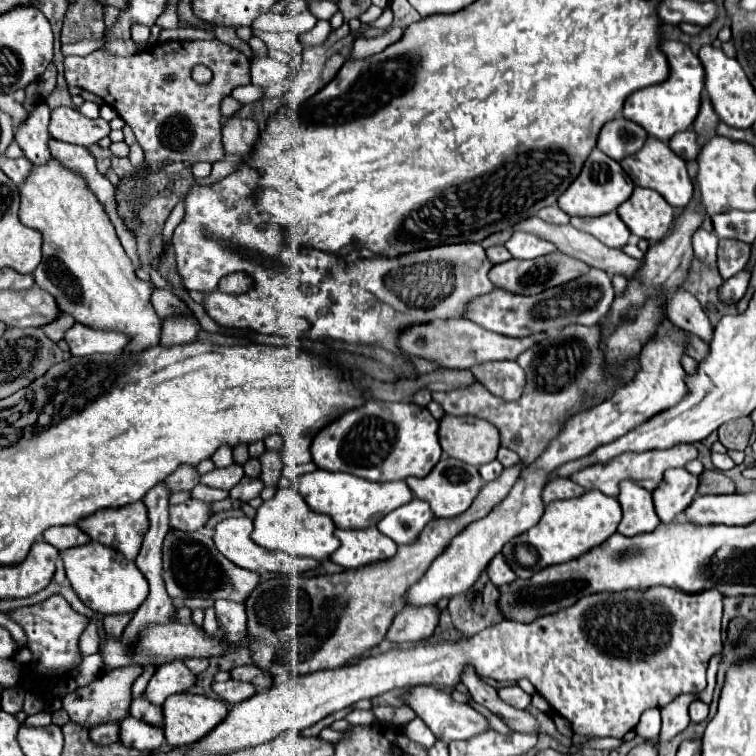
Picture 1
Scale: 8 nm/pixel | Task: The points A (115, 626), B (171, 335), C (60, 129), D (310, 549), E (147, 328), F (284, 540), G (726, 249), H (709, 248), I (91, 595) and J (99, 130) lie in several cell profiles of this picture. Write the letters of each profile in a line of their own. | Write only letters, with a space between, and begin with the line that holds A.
A
B
C J
D F
E
G
H
I

